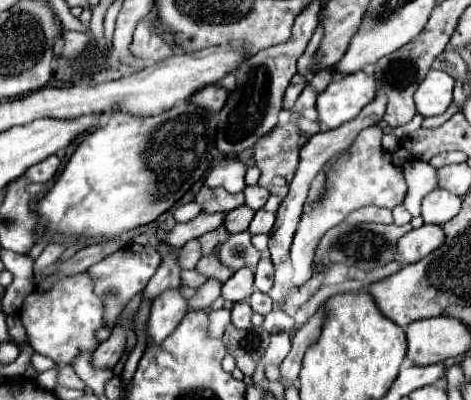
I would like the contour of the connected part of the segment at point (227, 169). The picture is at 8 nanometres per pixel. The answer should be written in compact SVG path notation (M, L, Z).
M222 158L206 176L204 186L216 188L222 186L228 192L242 192L246 188L244 182L244 174L246 174L246 164L242 160L236 158Z

